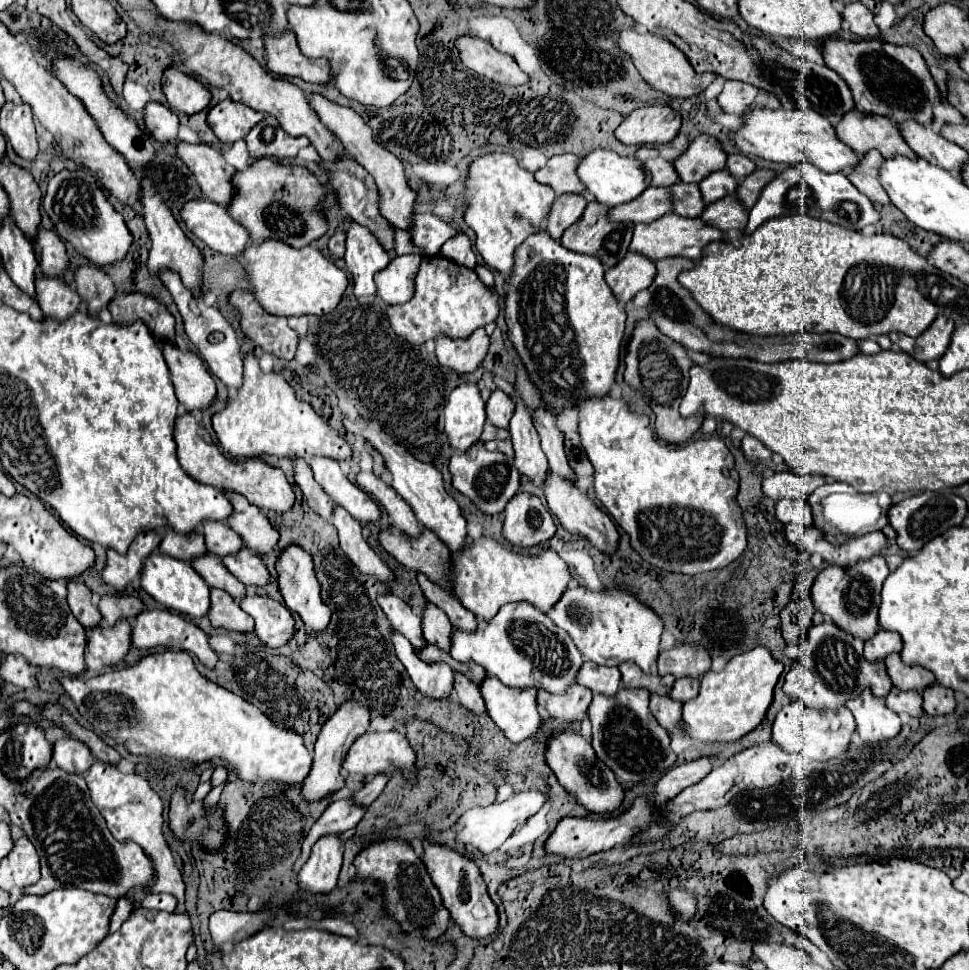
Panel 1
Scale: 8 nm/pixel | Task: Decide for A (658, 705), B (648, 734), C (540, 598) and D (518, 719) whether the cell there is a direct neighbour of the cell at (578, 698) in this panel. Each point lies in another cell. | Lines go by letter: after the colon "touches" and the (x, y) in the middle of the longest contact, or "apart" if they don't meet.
A: apart
B: touches (590, 703)
C: apart
D: touches (536, 700)

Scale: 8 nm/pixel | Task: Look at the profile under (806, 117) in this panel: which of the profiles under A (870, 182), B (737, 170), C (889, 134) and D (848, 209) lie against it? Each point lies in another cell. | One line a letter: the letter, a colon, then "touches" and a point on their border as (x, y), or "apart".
A: touches (853, 165)
B: touches (745, 154)
C: touches (844, 142)
D: touches (817, 167)

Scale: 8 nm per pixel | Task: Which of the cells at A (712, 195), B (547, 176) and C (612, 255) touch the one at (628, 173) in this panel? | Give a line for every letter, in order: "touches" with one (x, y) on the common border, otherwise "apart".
A: apart
B: touches (578, 174)
C: touches (603, 203)

